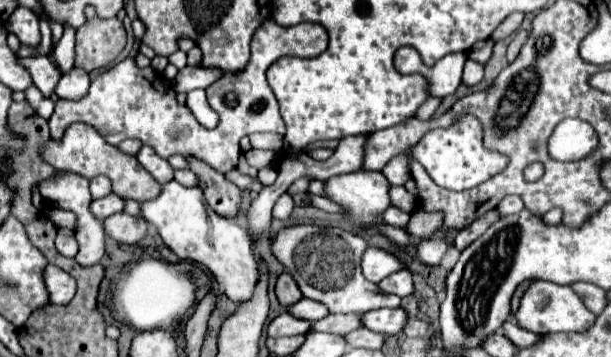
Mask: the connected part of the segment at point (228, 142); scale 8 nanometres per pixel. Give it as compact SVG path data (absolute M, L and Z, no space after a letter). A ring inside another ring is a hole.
M268 17L258 33L254 33L248 65L242 71L226 71L206 89L210 107L220 115L220 125L212 130L204 129L188 107L178 105L176 93L166 85L160 73L150 66L136 67L134 59L124 59L98 73L90 83L90 91L82 99L56 101L54 113L48 121L50 135L60 139L68 125L82 121L96 127L100 135L112 145L118 145L122 139L138 139L144 145L150 145L162 159L168 159L170 155L194 155L225 174L238 165L238 143L244 135L250 132L275 132L284 136L286 132L278 111L278 101L266 83L266 69L280 57L315 57L324 52L326 47L328 35L322 25L300 23L294 27L280 27L272 17Z

